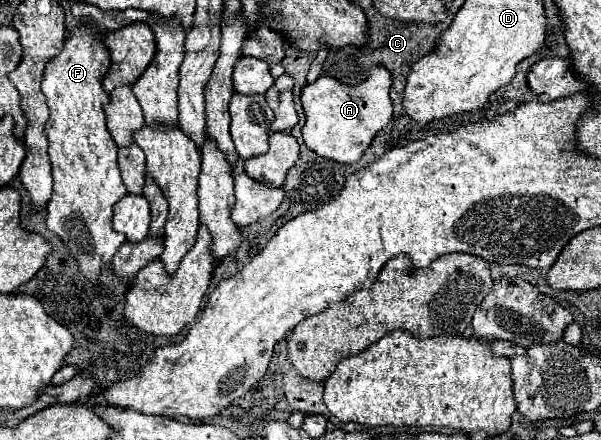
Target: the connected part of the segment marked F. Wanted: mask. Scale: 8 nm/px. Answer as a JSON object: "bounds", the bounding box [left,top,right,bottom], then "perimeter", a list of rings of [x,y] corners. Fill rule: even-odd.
{"bounds":[41,29,127,281],"perimeter":[[[75,29],[61,53],[47,65],[45,79],[41,83],[41,91],[47,97],[49,105],[49,121],[45,123],[45,135],[49,139],[49,157],[53,165],[53,197],[47,203],[47,229],[61,237],[73,259],[79,263],[79,271],[89,281],[99,281],[103,273],[103,265],[111,265],[117,249],[125,243],[125,235],[117,233],[111,227],[113,205],[127,193],[119,169],[117,169],[117,143],[109,135],[105,127],[103,105],[109,101],[109,95],[101,87],[101,77],[107,73],[111,65],[111,57],[101,41],[101,35],[95,29]]]}

